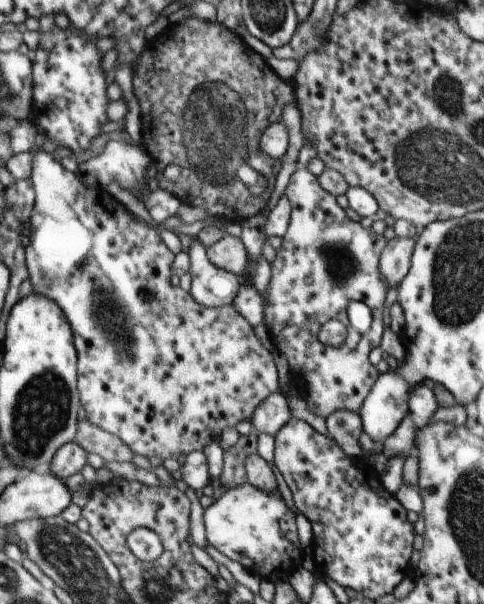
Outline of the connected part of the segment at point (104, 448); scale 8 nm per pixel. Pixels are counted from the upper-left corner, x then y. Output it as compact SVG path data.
M87 418L80 421L79 432L76 433L76 444L87 453L96 453L106 462L132 462L135 453L120 440L118 436L98 428Z

